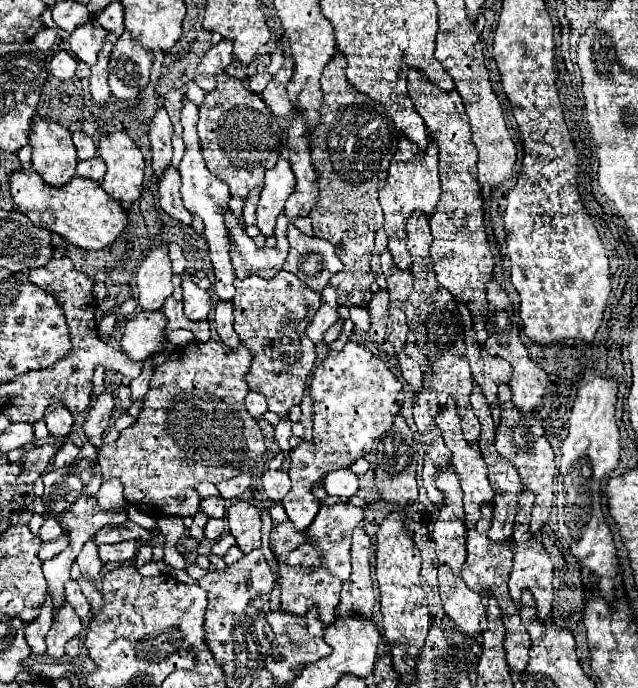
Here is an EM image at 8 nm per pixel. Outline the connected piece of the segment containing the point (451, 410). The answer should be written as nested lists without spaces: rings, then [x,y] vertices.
[[[450,399],[446,403],[446,409],[444,409],[444,427],[442,427],[442,415],[436,417],[436,425],[442,429],[442,435],[444,435],[444,441],[446,441],[446,447],[450,449],[452,453],[452,465],[456,469],[456,475],[460,479],[460,485],[462,485],[462,491],[464,491],[464,513],[466,513],[466,527],[474,527],[476,521],[480,519],[480,505],[482,503],[490,503],[492,501],[492,487],[488,483],[488,471],[486,471],[486,463],[480,455],[480,449],[476,445],[468,445],[468,441],[464,439],[462,435],[462,429],[460,429],[460,417],[456,415],[456,403]]]

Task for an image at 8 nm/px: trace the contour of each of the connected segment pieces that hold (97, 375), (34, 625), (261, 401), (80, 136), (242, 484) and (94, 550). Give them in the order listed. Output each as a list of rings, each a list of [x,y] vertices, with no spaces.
[[[97,365],[94,375],[93,375],[93,391],[92,395],[99,396],[105,391],[104,388],[104,376],[105,375],[105,368],[102,367],[101,365]]]
[[[48,595],[44,605],[42,605],[42,611],[40,611],[38,619],[32,621],[32,623],[26,623],[26,641],[28,641],[34,655],[44,655],[46,653],[44,635],[48,633],[48,627],[52,625],[52,611],[54,611],[54,603],[52,603],[52,597]]]
[[[250,391],[250,393],[246,395],[246,409],[248,409],[248,413],[250,413],[254,419],[260,419],[260,417],[268,411],[264,395]]]
[[[82,131],[78,133],[72,133],[72,139],[74,139],[74,145],[76,145],[76,151],[78,151],[78,159],[84,161],[84,159],[92,159],[96,155],[96,143]]]
[[[240,473],[238,477],[228,479],[228,481],[222,481],[216,487],[218,487],[221,497],[234,499],[240,493],[244,493],[248,489],[248,485],[250,485],[250,473]]]
[[[88,539],[80,551],[80,555],[76,557],[76,563],[82,571],[82,575],[86,575],[92,583],[96,581],[96,577],[100,575],[100,569],[102,569],[102,561],[98,557],[98,547],[94,543],[94,539]]]

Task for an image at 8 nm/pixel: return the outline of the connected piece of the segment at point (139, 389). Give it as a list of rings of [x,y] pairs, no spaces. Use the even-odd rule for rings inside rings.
[[[146,359],[144,361],[144,371],[140,373],[140,377],[132,379],[132,383],[130,383],[130,389],[132,389],[130,399],[132,399],[132,403],[140,401],[146,395],[146,391],[150,389],[150,377],[152,377],[152,359]]]

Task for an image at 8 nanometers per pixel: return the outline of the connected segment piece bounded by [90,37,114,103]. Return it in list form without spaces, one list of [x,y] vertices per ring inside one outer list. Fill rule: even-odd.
[[[106,37],[104,47],[98,53],[98,61],[96,65],[92,65],[92,75],[90,75],[90,89],[92,95],[98,103],[106,103],[106,99],[110,97],[110,87],[108,87],[108,61],[110,61],[110,53],[114,49],[114,43]]]

